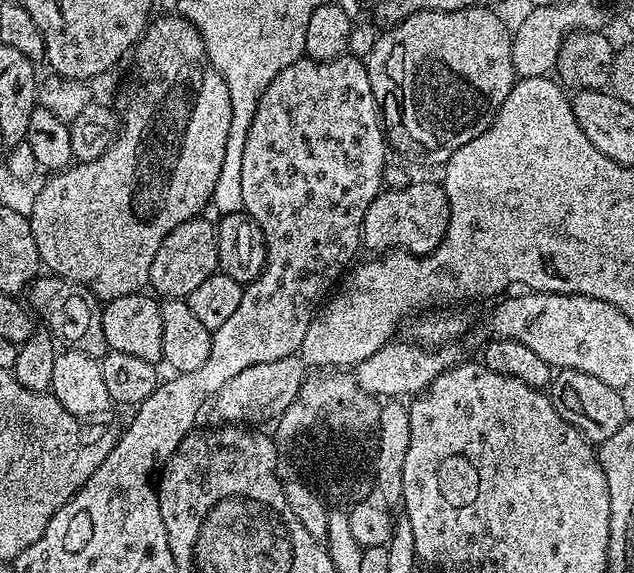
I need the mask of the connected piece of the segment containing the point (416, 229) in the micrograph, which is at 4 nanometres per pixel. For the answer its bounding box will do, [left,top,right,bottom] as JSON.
[362,183,450,255]

